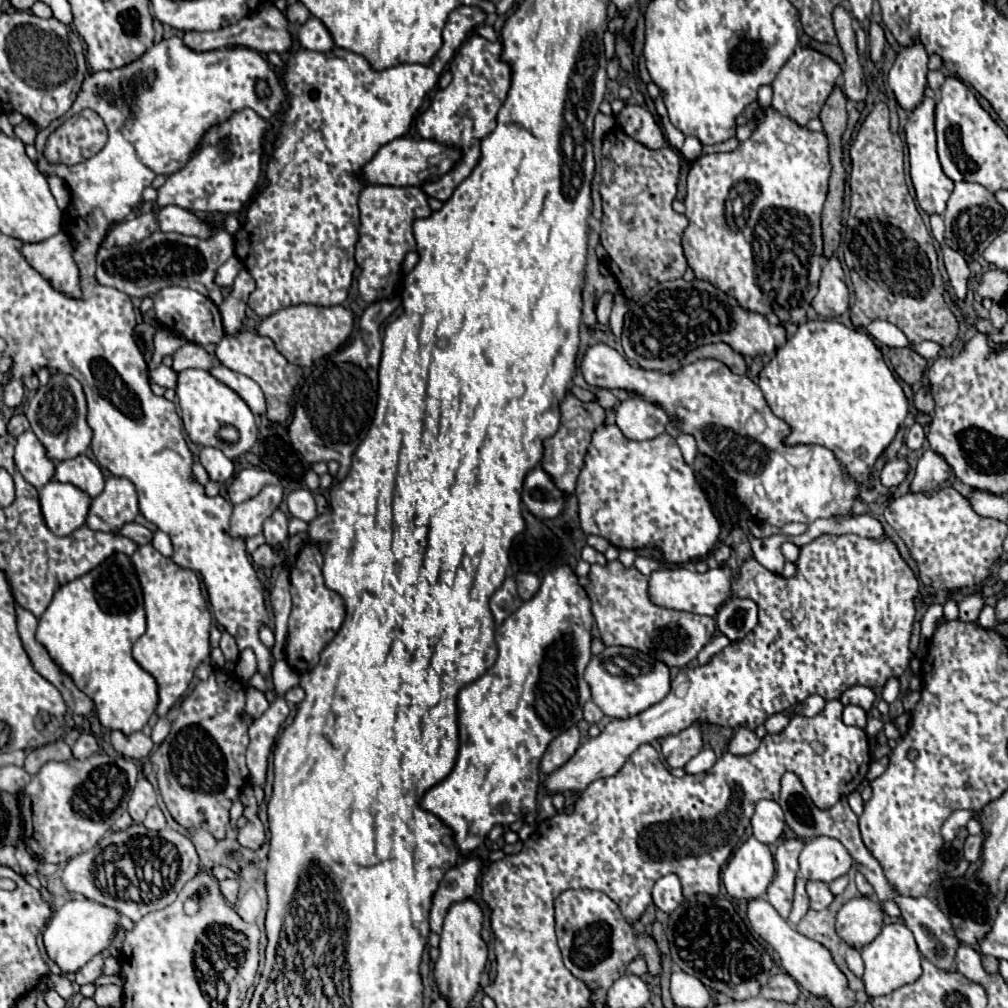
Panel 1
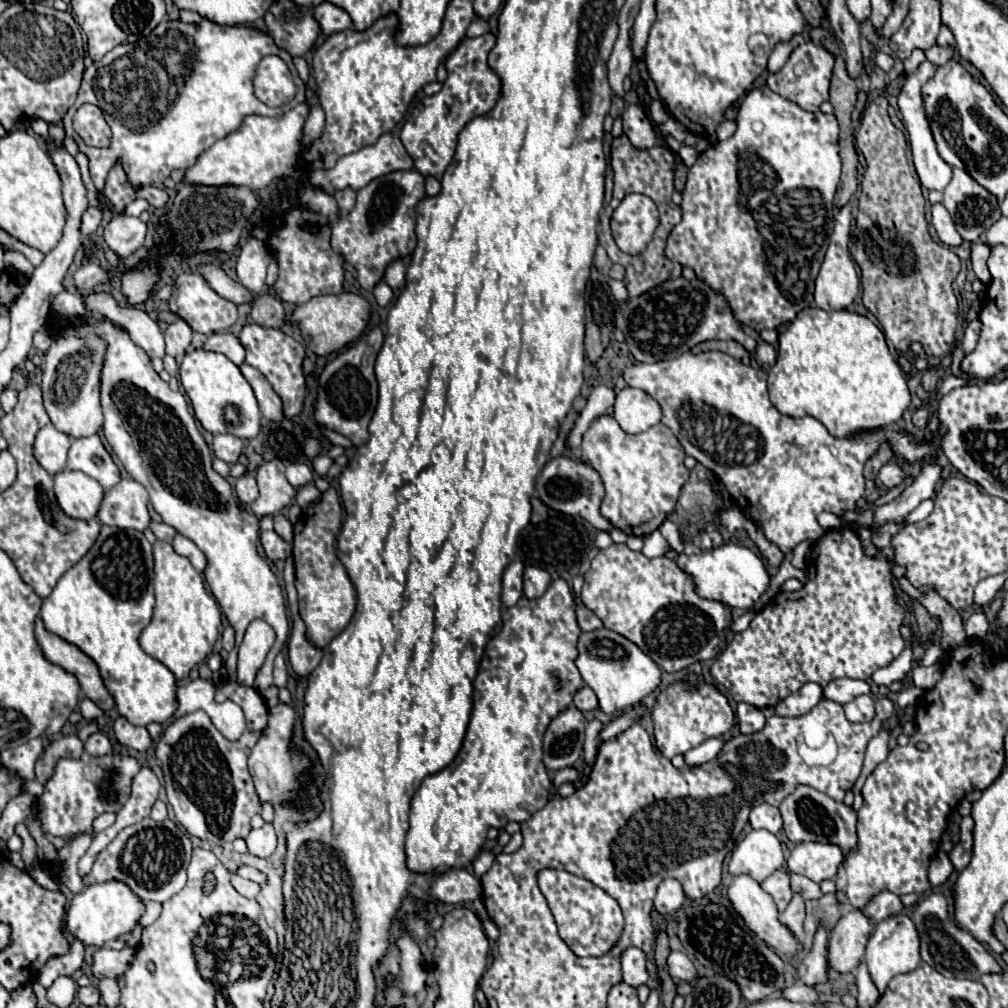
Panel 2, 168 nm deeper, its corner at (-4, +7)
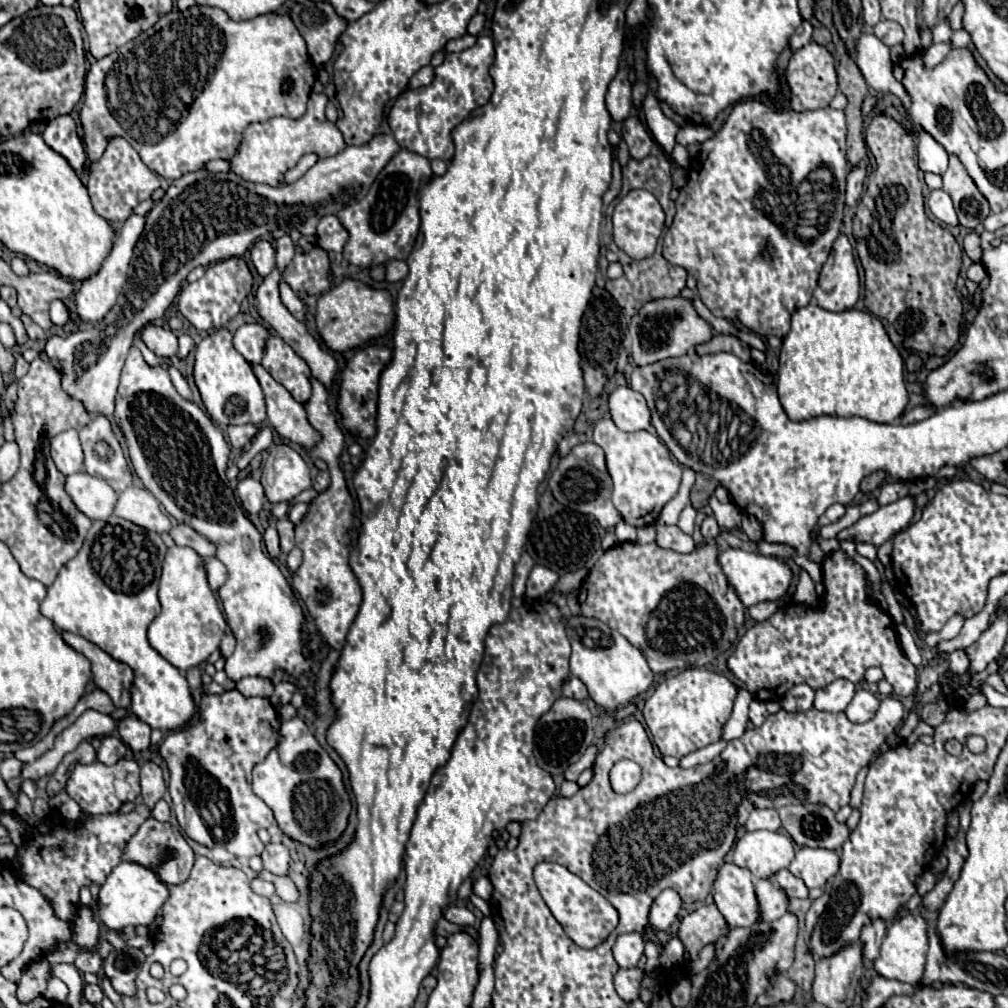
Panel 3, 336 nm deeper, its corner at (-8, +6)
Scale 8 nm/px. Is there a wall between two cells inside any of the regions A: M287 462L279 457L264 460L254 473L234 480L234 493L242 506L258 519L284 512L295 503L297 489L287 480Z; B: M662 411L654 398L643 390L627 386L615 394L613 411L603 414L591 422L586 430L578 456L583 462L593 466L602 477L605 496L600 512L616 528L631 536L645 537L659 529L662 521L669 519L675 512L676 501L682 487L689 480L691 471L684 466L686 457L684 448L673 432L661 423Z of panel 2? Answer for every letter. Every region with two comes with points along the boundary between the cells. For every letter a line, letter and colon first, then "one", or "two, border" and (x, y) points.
A: two, border (254, 473), (258, 493), (249, 508)
B: two, border (611, 413), (615, 421), (628, 433), (638, 433), (656, 423), (660, 423)

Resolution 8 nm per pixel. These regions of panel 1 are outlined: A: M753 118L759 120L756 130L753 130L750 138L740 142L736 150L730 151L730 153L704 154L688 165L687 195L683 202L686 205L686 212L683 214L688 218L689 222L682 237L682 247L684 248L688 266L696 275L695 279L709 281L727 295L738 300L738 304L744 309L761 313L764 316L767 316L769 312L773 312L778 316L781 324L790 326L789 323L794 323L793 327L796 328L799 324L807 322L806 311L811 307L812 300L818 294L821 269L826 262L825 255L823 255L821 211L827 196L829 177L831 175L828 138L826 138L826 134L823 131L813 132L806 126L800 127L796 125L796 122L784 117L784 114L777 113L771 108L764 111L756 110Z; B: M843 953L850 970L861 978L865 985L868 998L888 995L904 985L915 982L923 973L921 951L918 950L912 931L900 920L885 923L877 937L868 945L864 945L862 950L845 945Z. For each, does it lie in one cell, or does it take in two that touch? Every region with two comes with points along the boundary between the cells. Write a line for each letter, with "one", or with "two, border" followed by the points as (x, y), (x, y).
A: one
B: two, border (861, 950), (860, 956), (864, 967), (861, 978)

